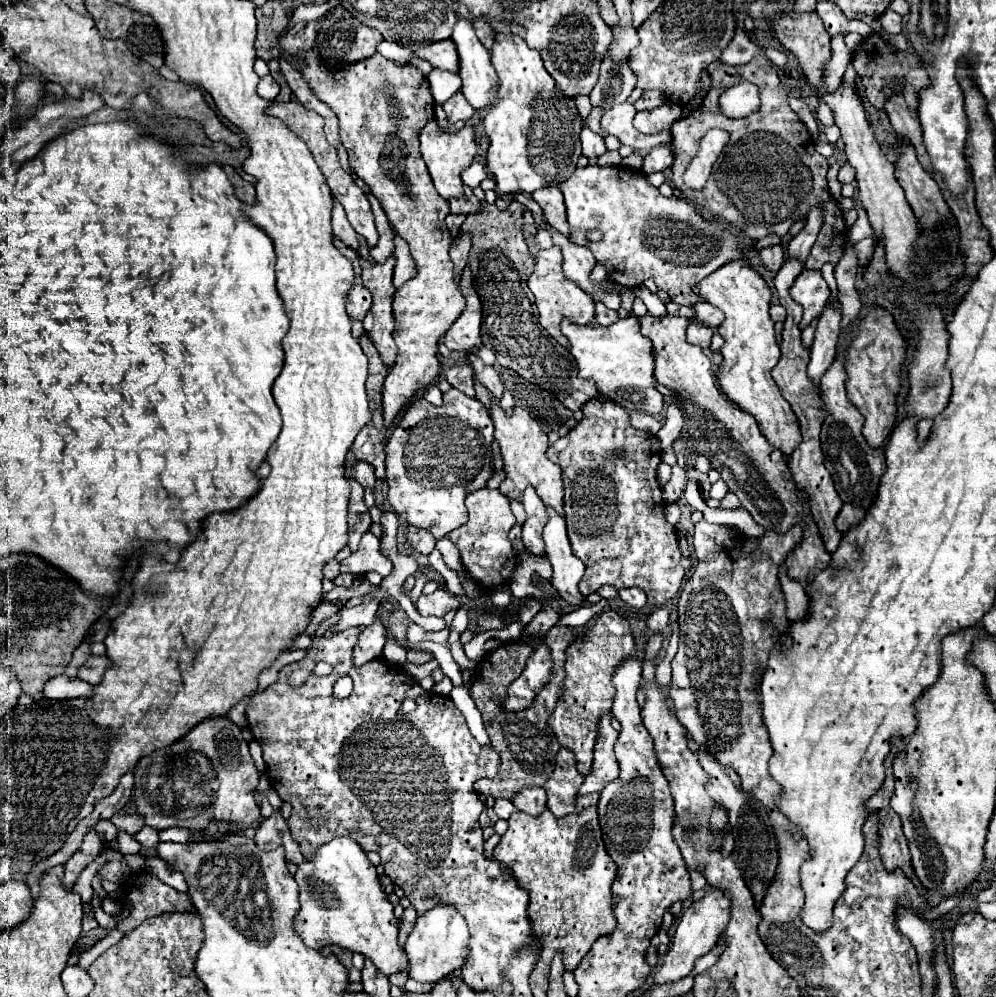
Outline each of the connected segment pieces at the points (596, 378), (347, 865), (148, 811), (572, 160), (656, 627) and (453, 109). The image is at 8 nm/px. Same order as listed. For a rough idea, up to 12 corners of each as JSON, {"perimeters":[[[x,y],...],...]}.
{"perimeters":[[[635,316],[565,318],[579,376],[605,400],[661,412],[651,342]],[[349,836],[297,866],[307,946],[407,970],[393,904]],[[227,716],[135,768],[145,824],[259,826],[259,770]],[[495,34],[495,192],[561,184],[583,120],[539,52]],[[657,608],[649,616],[647,626],[663,632],[669,626],[667,608]],[[461,92],[443,104],[449,122],[469,120],[475,112]]]}

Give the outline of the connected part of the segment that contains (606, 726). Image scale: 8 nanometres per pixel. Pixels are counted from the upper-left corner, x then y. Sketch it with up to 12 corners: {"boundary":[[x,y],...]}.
{"boundary":[[613,714],[599,718],[595,758],[579,794],[601,792],[619,774]]}

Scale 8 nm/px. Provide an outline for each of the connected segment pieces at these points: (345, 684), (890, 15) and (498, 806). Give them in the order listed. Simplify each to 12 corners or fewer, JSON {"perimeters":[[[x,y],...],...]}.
{"perimeters":[[[343,676],[333,688],[336,698],[346,698],[353,690],[350,677]],[[891,8],[879,18],[893,34],[903,30],[903,18]],[[497,798],[493,810],[509,820],[517,808],[507,798]]]}

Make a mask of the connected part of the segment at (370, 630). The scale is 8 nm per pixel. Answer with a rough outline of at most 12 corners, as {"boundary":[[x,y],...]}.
{"boundary":[[379,620],[353,648],[357,668],[381,654],[387,630]]}

